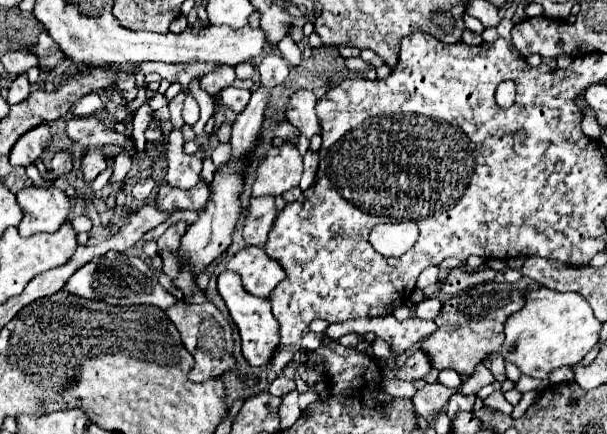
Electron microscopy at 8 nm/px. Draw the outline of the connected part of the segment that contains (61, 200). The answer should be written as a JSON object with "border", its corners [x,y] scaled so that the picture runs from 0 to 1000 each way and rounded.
{"border":[[[91,426],[84,431],[44,431],[28,445],[38,505],[31,514],[35,546],[48,546],[68,532],[94,532],[114,495],[114,454]]]}

